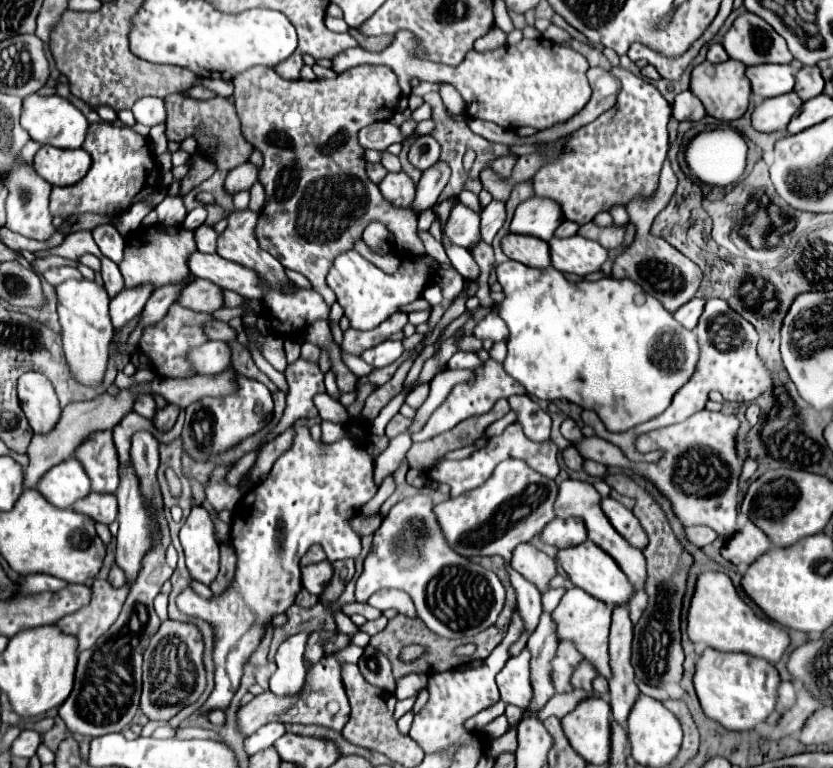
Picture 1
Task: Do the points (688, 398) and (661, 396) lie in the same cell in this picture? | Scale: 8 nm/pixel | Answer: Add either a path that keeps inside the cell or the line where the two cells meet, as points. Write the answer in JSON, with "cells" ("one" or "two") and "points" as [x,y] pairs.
{"cells":"two","points":[[636,427],[657,418],[668,409],[674,396],[690,381],[690,378],[693,378],[699,360]]}

